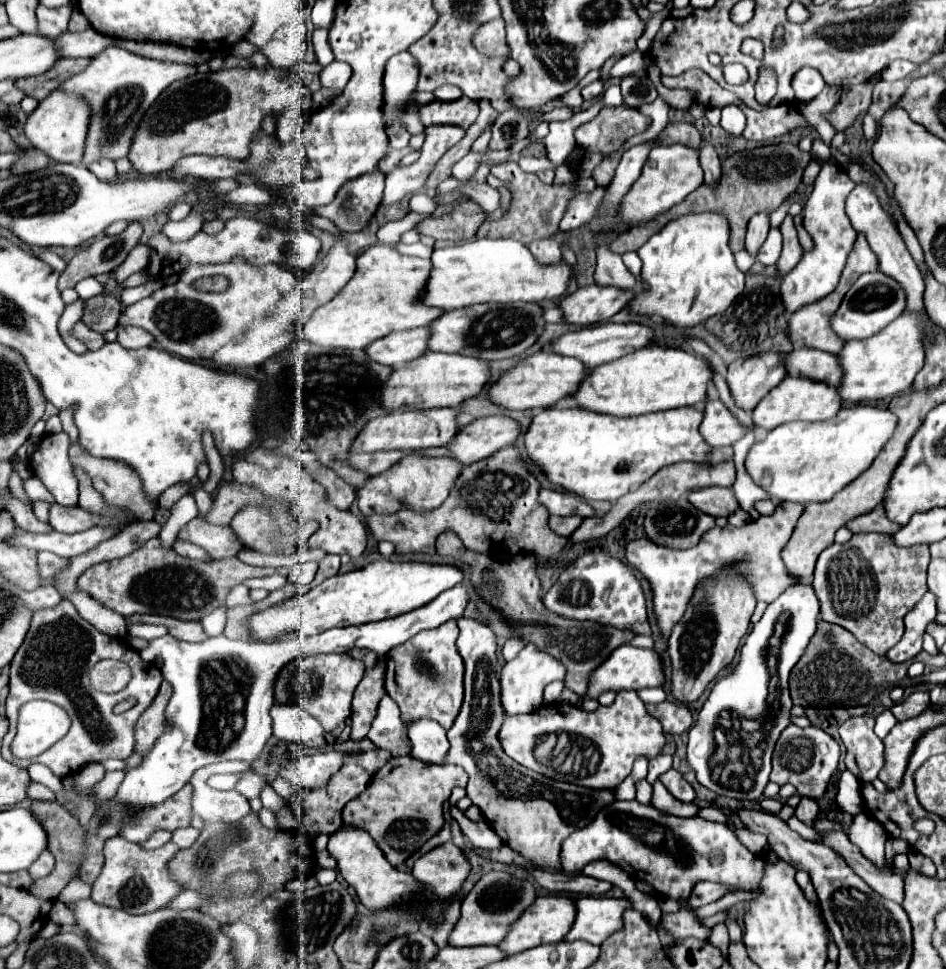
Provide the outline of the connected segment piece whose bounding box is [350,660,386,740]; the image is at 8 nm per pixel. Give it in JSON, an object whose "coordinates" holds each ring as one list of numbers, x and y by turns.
{"coordinates":[[378,660,376,666,364,674,362,682,354,692,352,702,352,738,360,740,368,734,370,724,376,716,376,708,380,698,386,694,384,690,384,660]]}

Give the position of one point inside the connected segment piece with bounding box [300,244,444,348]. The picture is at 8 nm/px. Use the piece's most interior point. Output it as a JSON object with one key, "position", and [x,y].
{"position":[385,295]}

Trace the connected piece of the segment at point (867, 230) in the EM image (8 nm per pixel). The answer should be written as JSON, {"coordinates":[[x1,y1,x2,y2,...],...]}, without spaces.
{"coordinates":[[856,184,854,190,850,192,848,200,846,200,846,214,854,226,856,232,862,232,872,248,872,252,878,258,878,270,882,270,884,274,890,274,890,278,894,278,896,282,902,282,902,286,906,286,906,294,908,294,908,310,910,312,922,312,924,302,922,302,922,294,924,294,924,280,922,274,916,268,914,258,910,256,904,240,898,234,896,224,892,222,892,218,886,214,886,210,882,208,874,188,870,184]]}

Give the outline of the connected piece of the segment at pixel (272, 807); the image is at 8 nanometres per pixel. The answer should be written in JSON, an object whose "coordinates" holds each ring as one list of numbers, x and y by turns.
{"coordinates":[[266,786,264,790,262,790,262,804,270,810,270,812,274,812,274,814,278,814,278,810,282,808,282,806,286,806,286,802,284,802,284,798,282,796,278,796,270,786]]}

